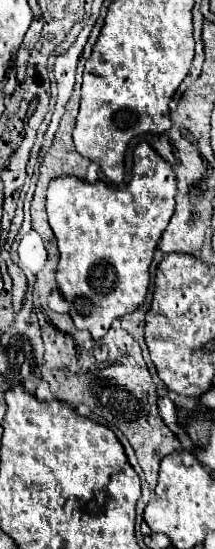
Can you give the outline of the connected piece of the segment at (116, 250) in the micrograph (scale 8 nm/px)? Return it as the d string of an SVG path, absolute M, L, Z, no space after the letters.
M139 143L133 151L133 169L131 169L131 181L125 183L125 185L109 185L109 183L103 183L103 181L95 181L95 183L87 183L83 179L77 179L77 177L57 177L49 183L49 191L47 191L47 215L49 215L49 225L55 233L55 239L57 239L57 245L59 245L59 253L61 253L61 259L59 259L59 267L57 267L57 285L59 289L63 291L67 303L69 303L69 315L75 323L77 329L87 329L91 333L91 337L97 341L101 339L113 319L119 319L123 315L129 315L129 313L135 313L143 301L145 301L145 295L147 295L147 289L149 289L149 265L153 261L153 253L157 249L157 243L161 239L161 233L165 231L171 215L173 215L173 209L175 209L175 173L171 169L171 165L167 161L163 161L147 143Z

